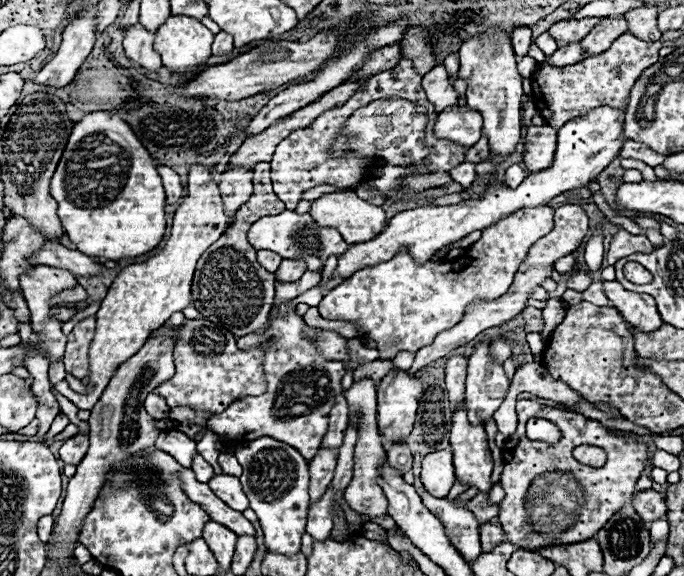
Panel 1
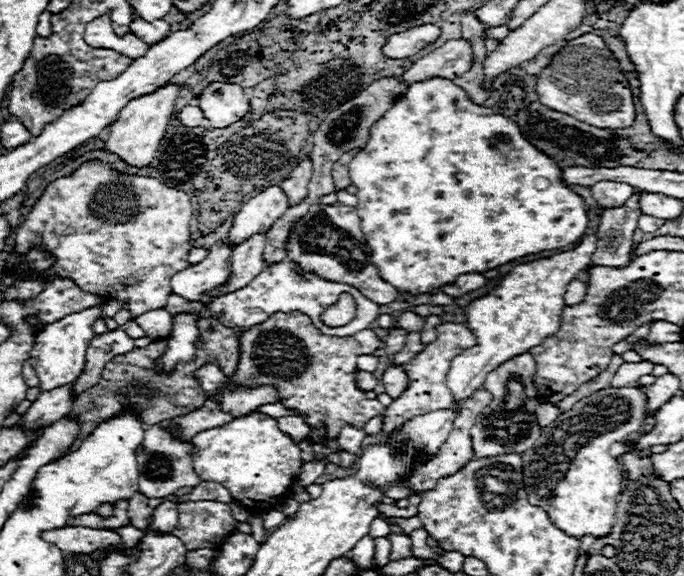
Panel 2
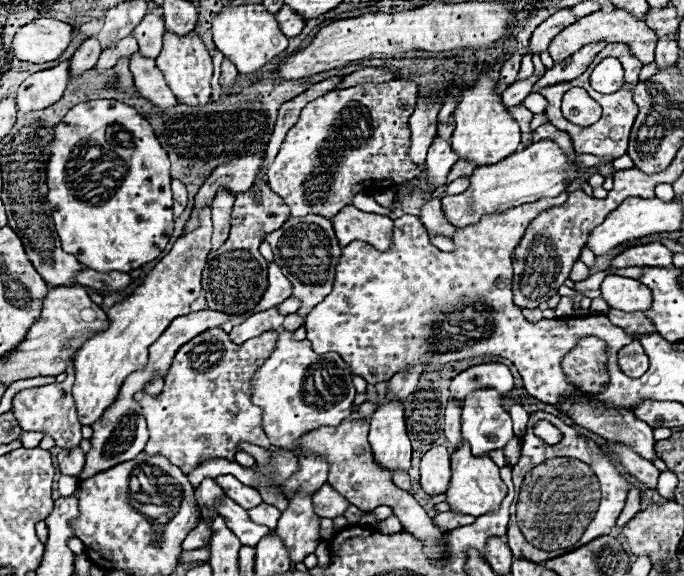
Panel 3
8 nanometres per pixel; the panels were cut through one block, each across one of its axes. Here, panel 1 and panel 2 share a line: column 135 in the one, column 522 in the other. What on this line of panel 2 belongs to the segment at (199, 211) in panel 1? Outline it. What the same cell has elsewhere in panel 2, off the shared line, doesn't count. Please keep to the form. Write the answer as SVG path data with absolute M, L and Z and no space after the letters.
M584 236L582 242L568 252L554 254L552 258L534 260L528 264L516 266L502 282L490 290L490 294L470 302L464 310L466 324L474 332L478 344L464 350L452 360L450 374L446 376L448 386L458 404L466 402L476 390L484 386L486 376L500 368L502 362L528 352L536 344L542 344L546 338L554 336L560 330L564 292L566 286L580 276L582 270L592 267L592 254L596 250L596 236Z

